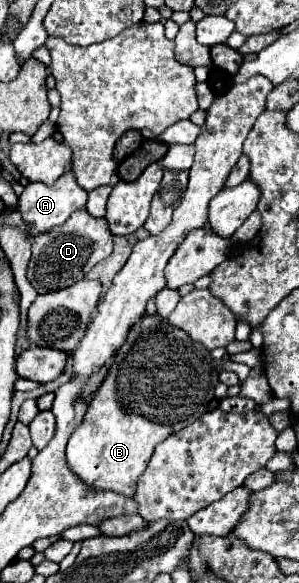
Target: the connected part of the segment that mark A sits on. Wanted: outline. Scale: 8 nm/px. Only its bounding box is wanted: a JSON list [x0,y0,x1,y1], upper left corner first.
[18,169,88,235]

